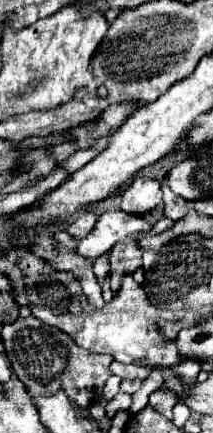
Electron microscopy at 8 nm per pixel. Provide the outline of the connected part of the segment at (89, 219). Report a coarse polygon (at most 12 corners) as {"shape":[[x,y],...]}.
{"shape":[[94,213],[78,217],[66,231],[82,239],[94,229]]}

